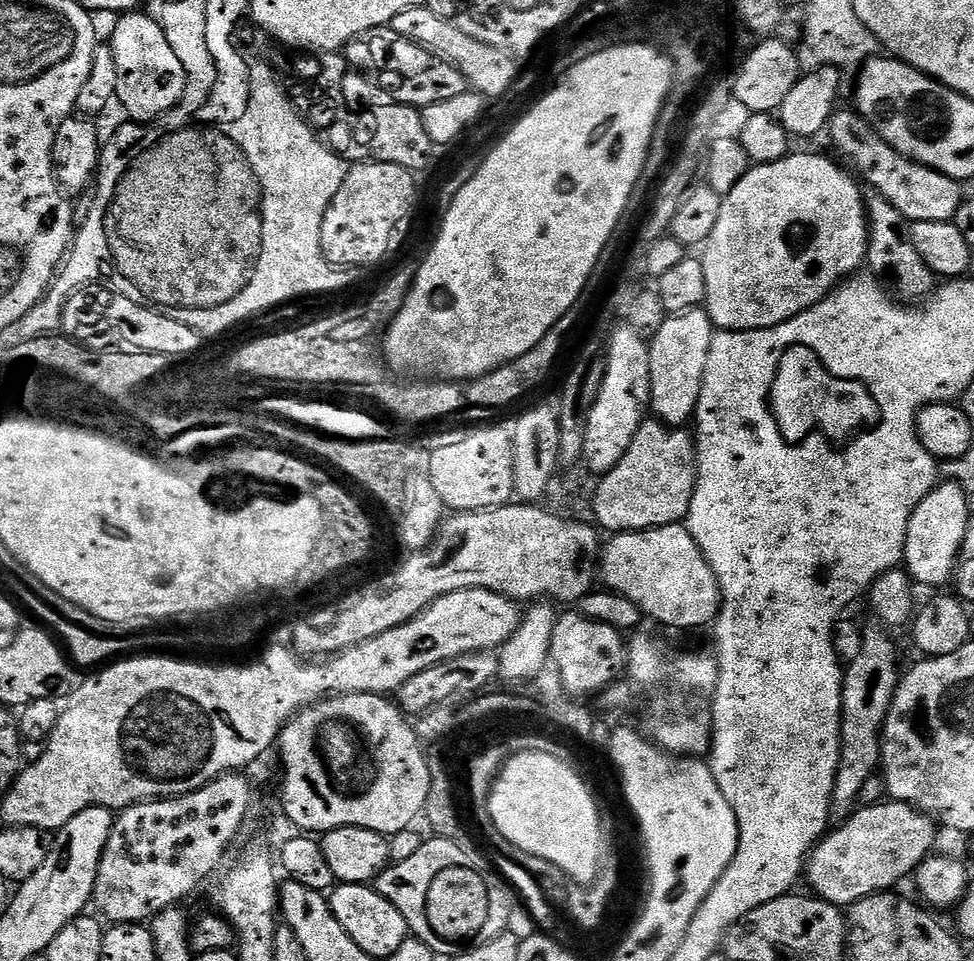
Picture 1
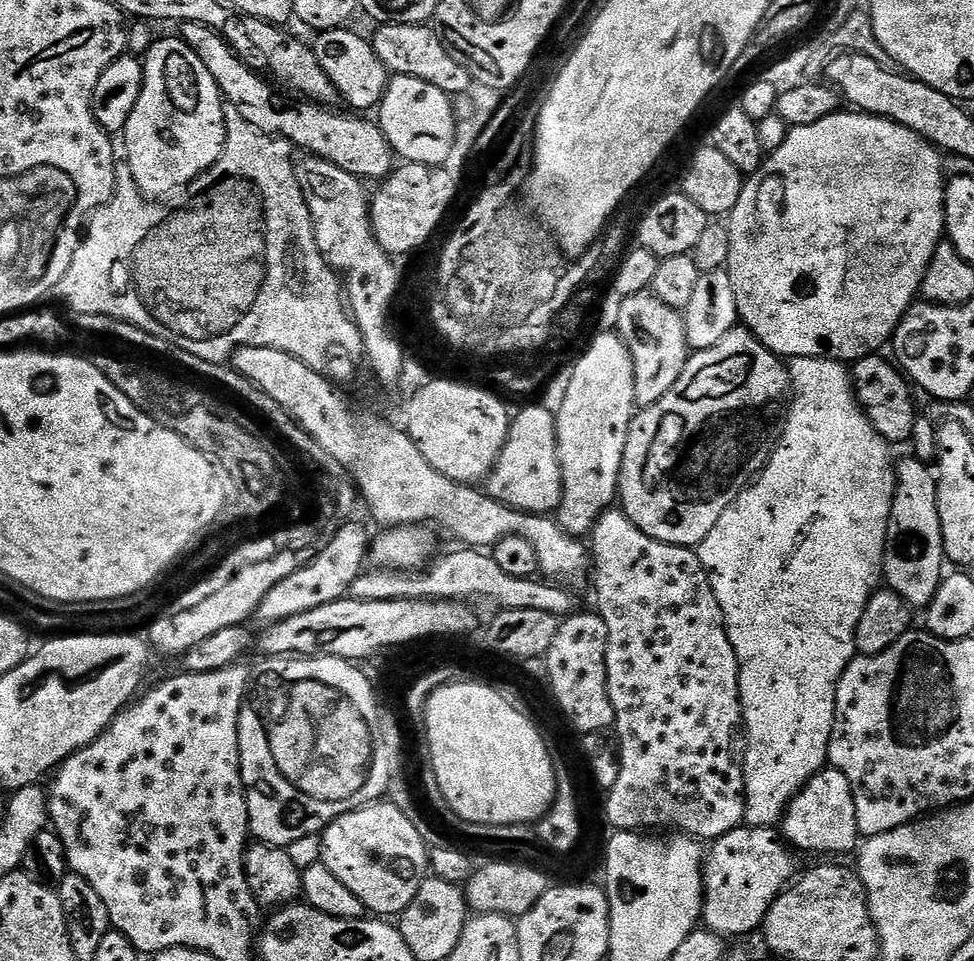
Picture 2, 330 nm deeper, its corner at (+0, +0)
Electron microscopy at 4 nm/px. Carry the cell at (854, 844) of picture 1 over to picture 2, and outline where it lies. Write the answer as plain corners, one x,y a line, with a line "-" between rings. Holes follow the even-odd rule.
741,826
734,830
730,830
730,834
726,834
722,838
711,841
709,848
712,849
707,849
706,859
702,869
704,874
704,911
702,913
703,927
707,929
707,931
725,938
731,938
731,936
748,936
755,930
755,928
757,931
757,929
763,925
766,914
770,910
770,906
774,906
774,902
779,898
780,893
793,883
794,877
797,875
796,860
792,857
792,855
794,855
793,849
785,843
782,839
781,833
777,831
776,828
750,828
747,826

